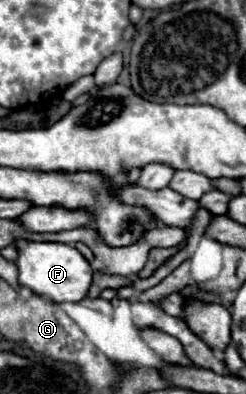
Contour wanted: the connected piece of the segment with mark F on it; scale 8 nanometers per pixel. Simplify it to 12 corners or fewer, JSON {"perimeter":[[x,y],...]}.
{"perimeter":[[17,241],[19,283],[85,299],[93,269],[65,243]]}

